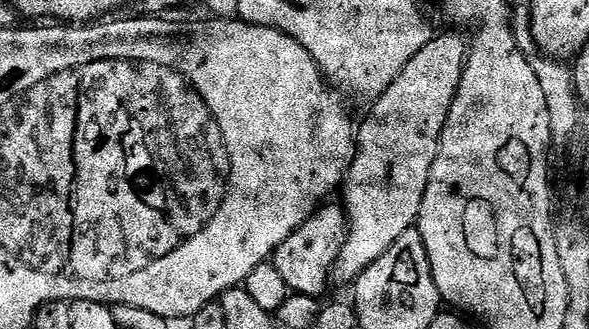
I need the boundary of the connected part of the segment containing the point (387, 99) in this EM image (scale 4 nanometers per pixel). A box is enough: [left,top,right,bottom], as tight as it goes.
[333,34,467,285]

